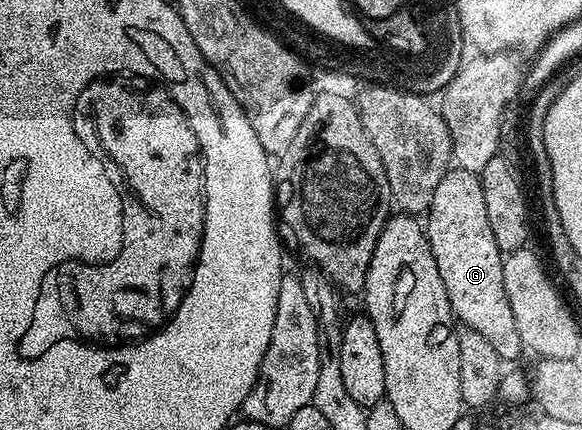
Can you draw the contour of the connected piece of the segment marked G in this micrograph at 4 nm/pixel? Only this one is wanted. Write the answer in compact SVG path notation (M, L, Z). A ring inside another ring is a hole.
M452 169L445 177L441 177L441 185L433 189L433 201L425 213L425 230L433 249L433 261L437 261L437 273L441 273L441 281L445 281L445 293L449 293L452 315L462 326L477 329L477 333L488 339L489 345L497 349L503 360L511 361L519 354L524 354L521 333L517 333L517 321L509 309L509 297L505 293L505 255L497 249L497 241L493 241L493 229L489 229L489 217L485 217L485 193L481 193L481 181L476 172Z

